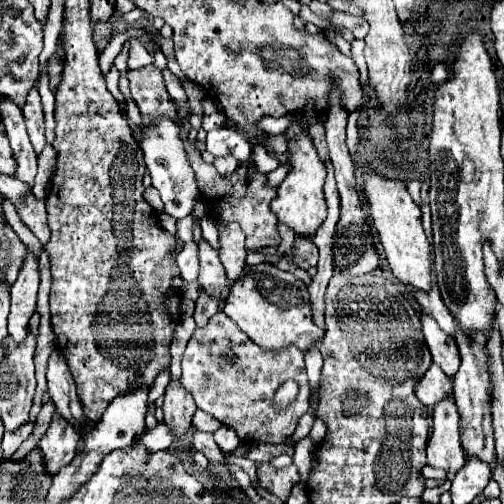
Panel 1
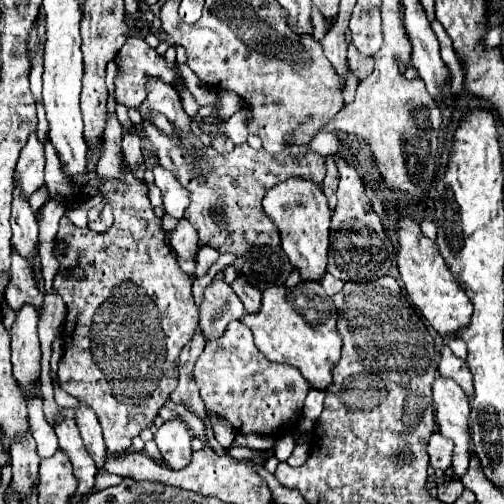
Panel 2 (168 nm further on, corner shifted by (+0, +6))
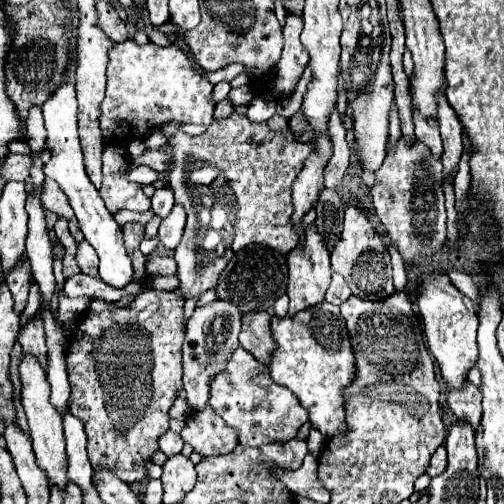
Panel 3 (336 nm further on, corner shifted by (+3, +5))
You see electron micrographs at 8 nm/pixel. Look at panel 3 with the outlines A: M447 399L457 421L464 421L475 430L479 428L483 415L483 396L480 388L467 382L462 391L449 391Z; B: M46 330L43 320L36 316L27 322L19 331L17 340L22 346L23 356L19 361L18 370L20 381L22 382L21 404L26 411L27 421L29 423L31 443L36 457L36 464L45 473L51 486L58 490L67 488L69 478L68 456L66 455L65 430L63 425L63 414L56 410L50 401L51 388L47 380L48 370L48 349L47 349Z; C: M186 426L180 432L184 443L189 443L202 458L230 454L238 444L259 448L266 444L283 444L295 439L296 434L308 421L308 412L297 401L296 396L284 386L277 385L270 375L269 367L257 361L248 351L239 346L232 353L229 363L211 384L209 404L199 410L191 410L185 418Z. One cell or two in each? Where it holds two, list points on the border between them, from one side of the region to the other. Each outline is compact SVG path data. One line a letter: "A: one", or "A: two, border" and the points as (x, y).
A: one
B: two, border (23, 354), (31, 354), (45, 373)
C: two, border (209, 403), (235, 430), (239, 443)

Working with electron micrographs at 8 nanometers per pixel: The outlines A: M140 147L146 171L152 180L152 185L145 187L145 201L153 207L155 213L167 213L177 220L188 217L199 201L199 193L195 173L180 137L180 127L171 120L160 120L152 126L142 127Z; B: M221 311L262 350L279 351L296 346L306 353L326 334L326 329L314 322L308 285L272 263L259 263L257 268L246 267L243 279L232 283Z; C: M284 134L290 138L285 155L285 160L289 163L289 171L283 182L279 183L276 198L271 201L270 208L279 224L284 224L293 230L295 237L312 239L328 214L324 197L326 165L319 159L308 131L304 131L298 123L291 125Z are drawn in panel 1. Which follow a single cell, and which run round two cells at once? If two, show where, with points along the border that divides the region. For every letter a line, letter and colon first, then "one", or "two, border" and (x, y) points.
A: two, border (151, 185), (158, 191), (164, 212)
B: one
C: one

